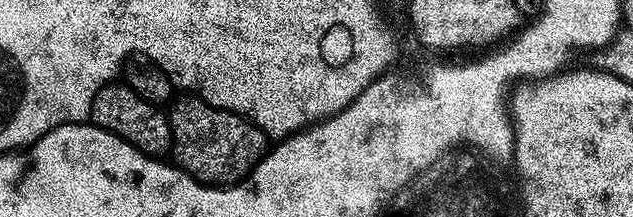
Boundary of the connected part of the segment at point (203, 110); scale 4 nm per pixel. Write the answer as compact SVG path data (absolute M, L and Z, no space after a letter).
M198 97L183 98L187 99L176 98L169 111L174 162L208 185L234 185L246 180L268 150L265 132L234 111L223 111Z

